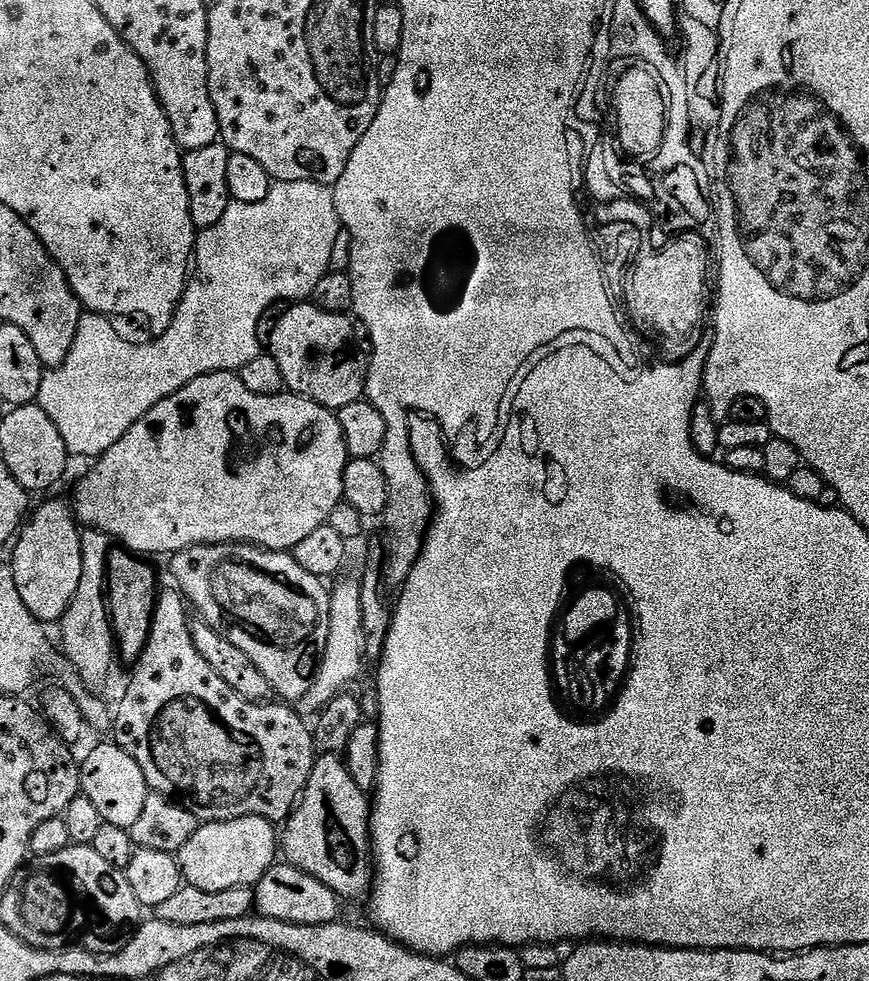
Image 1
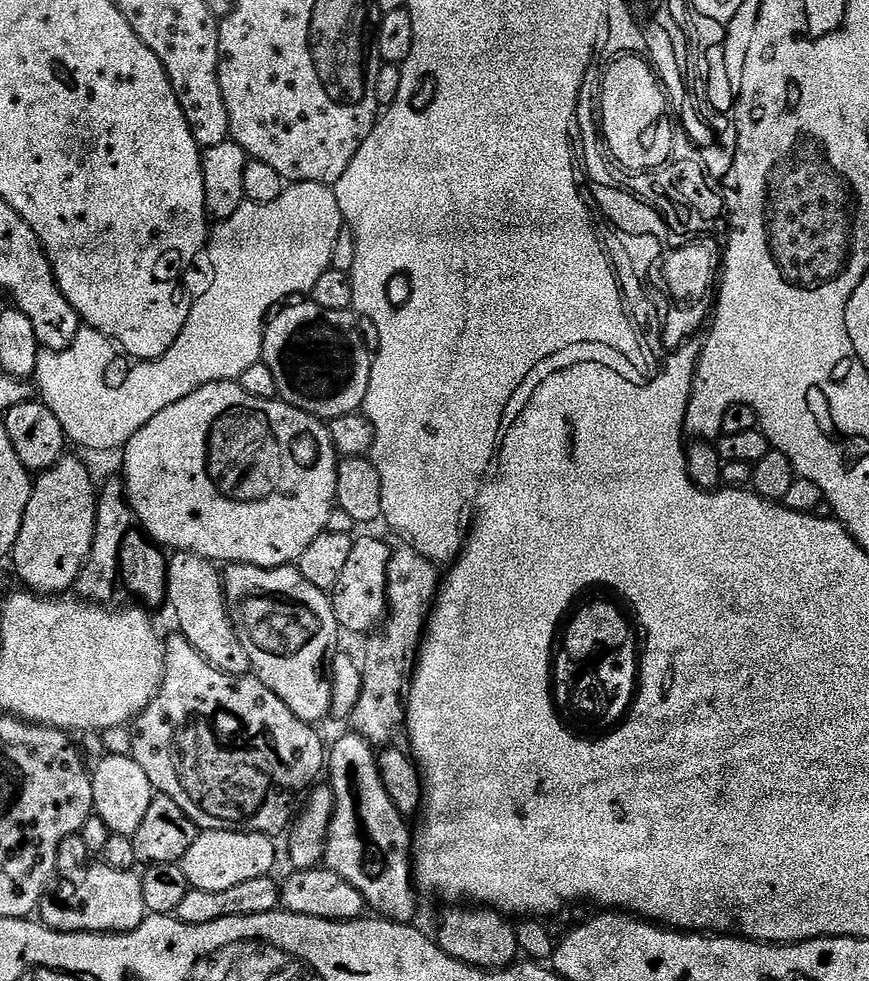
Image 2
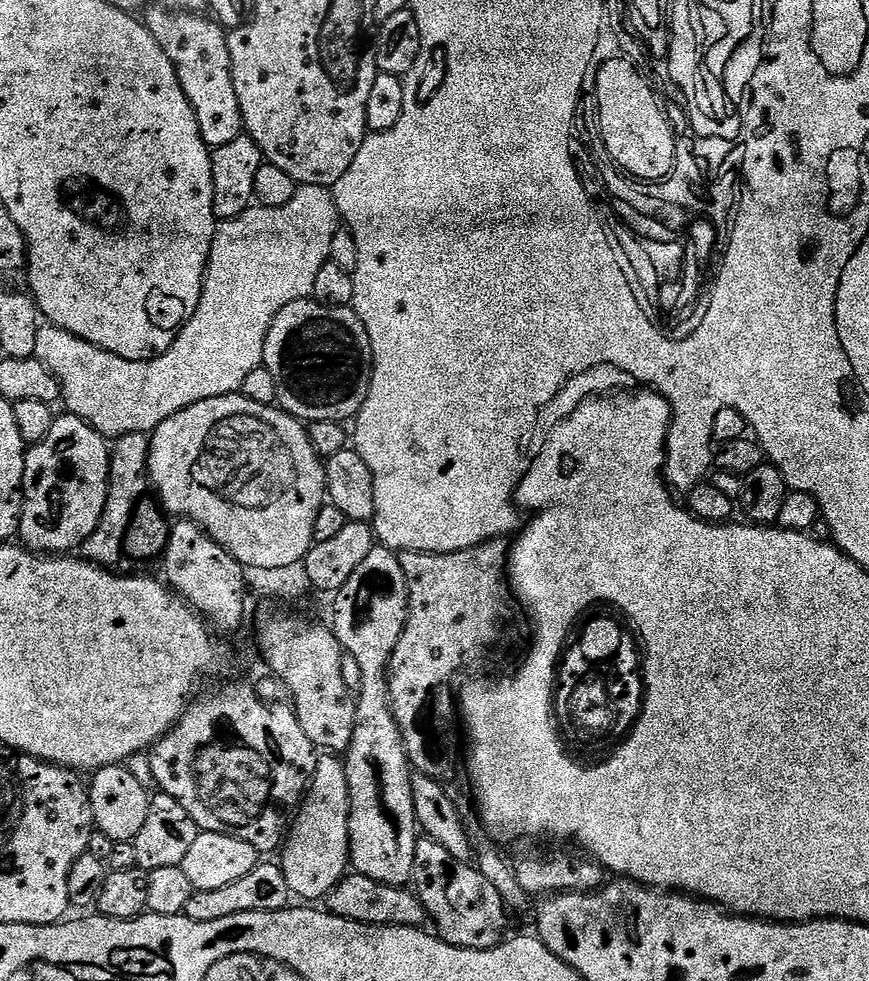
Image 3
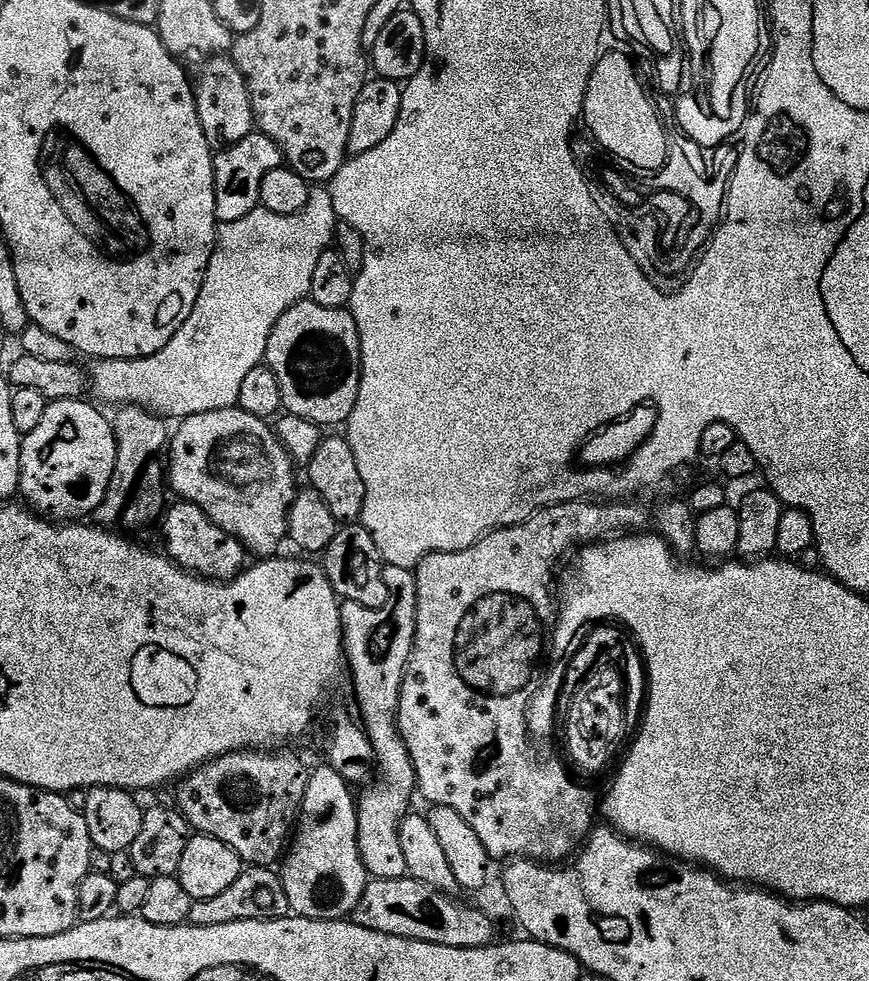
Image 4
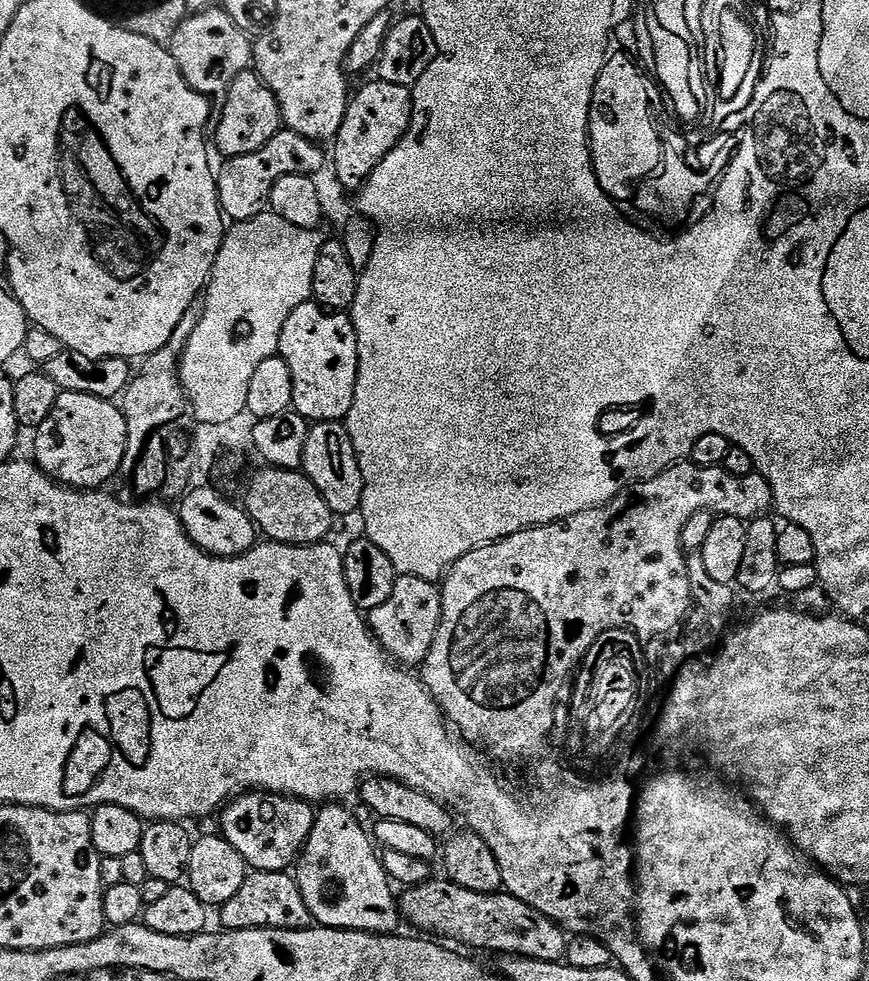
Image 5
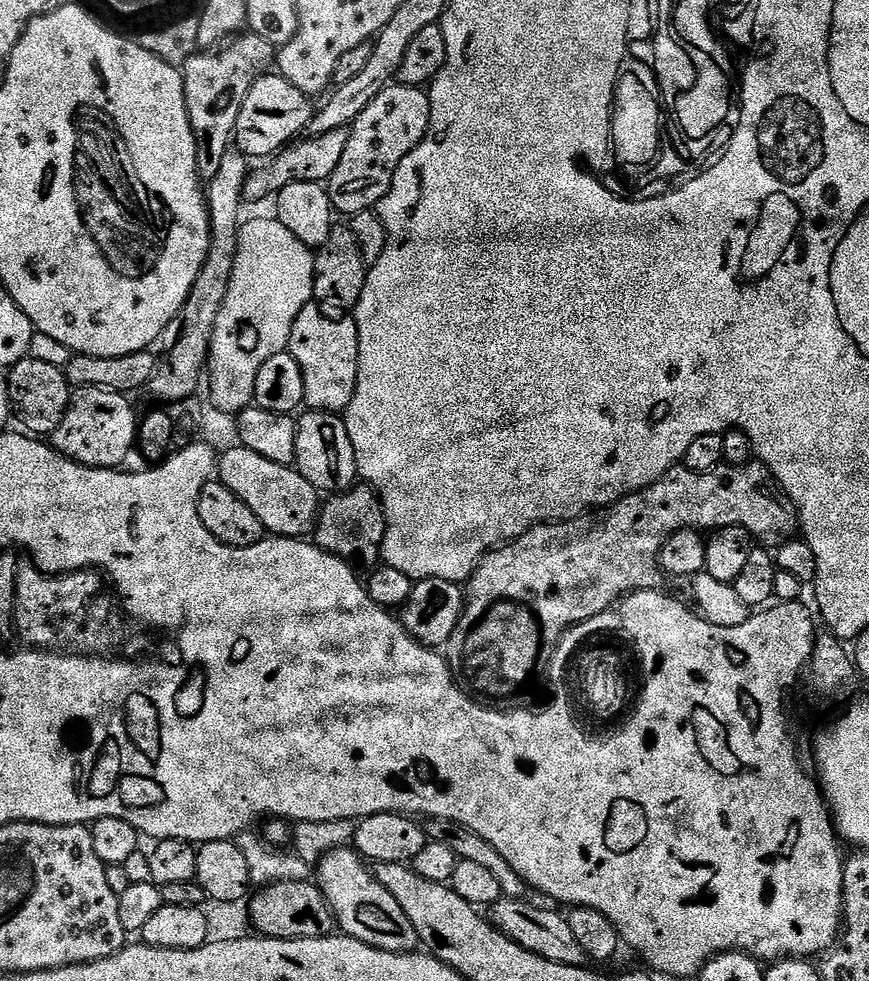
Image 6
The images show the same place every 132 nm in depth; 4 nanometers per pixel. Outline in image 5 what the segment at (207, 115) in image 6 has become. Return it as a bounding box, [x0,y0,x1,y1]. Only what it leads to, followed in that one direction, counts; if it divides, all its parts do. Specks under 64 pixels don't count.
[170,6,254,98]

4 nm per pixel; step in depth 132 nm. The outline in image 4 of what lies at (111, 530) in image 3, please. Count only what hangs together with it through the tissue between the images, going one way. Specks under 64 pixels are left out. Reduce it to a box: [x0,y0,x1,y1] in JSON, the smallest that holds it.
[102,404,170,521]

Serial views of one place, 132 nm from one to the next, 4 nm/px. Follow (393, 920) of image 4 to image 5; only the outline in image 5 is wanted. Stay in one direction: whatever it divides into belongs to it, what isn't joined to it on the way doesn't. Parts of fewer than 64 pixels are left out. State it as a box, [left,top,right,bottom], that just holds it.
[398,878,569,963]

